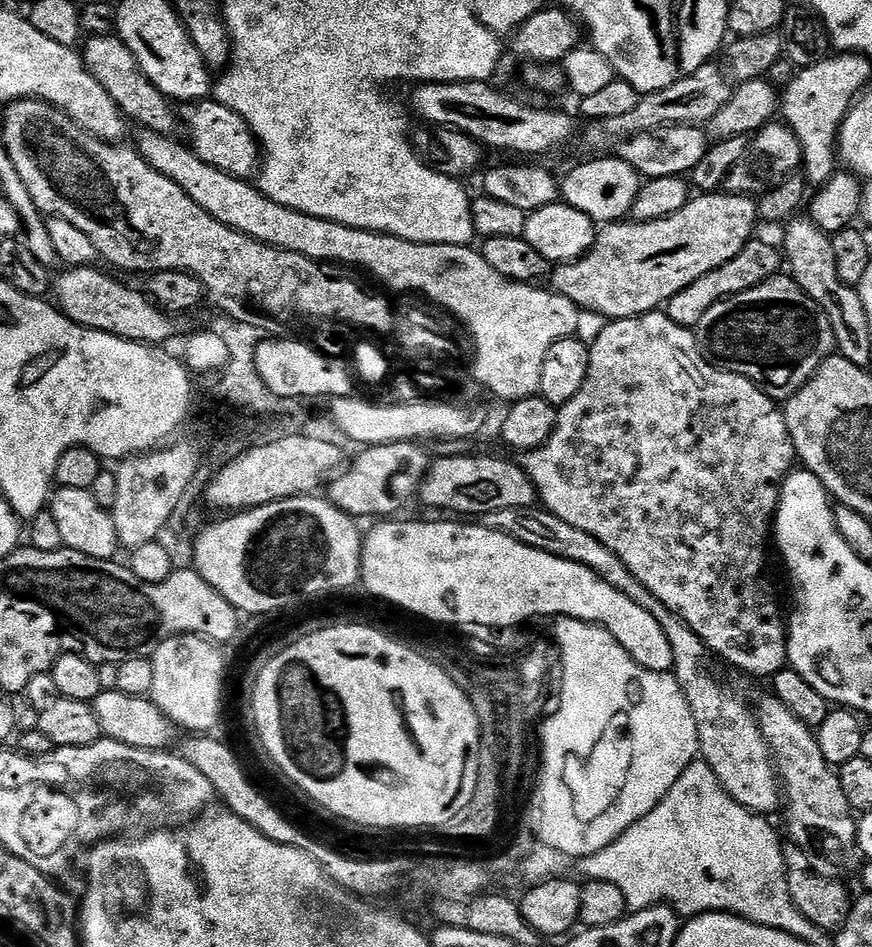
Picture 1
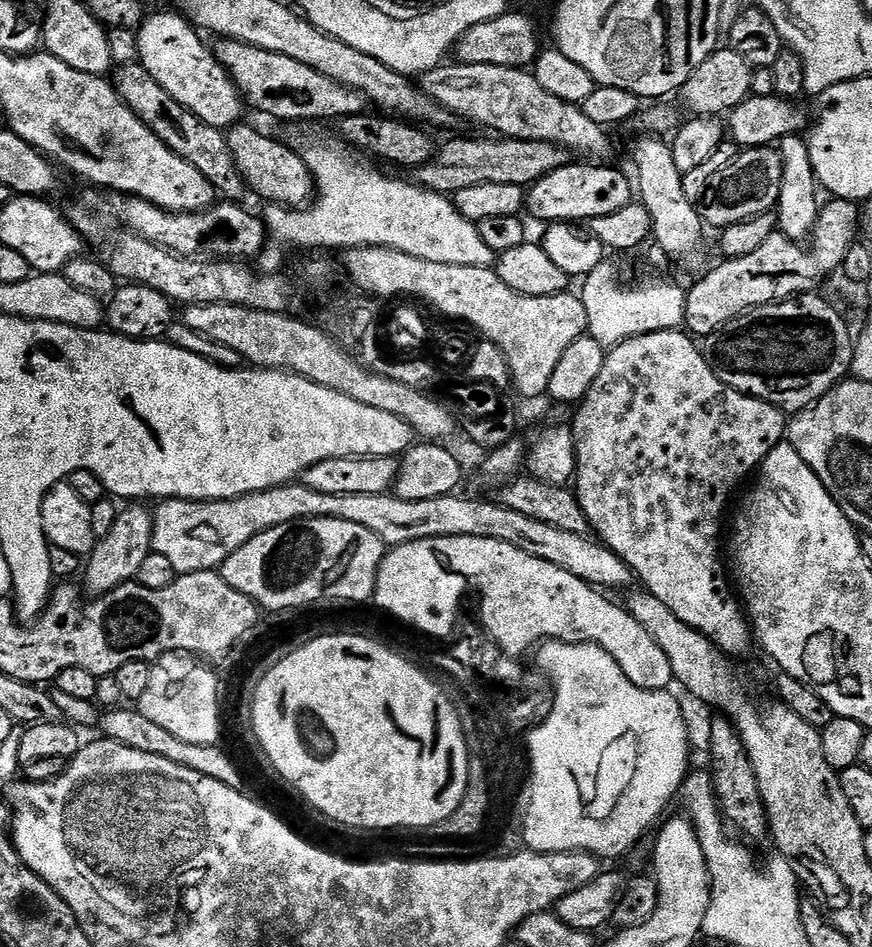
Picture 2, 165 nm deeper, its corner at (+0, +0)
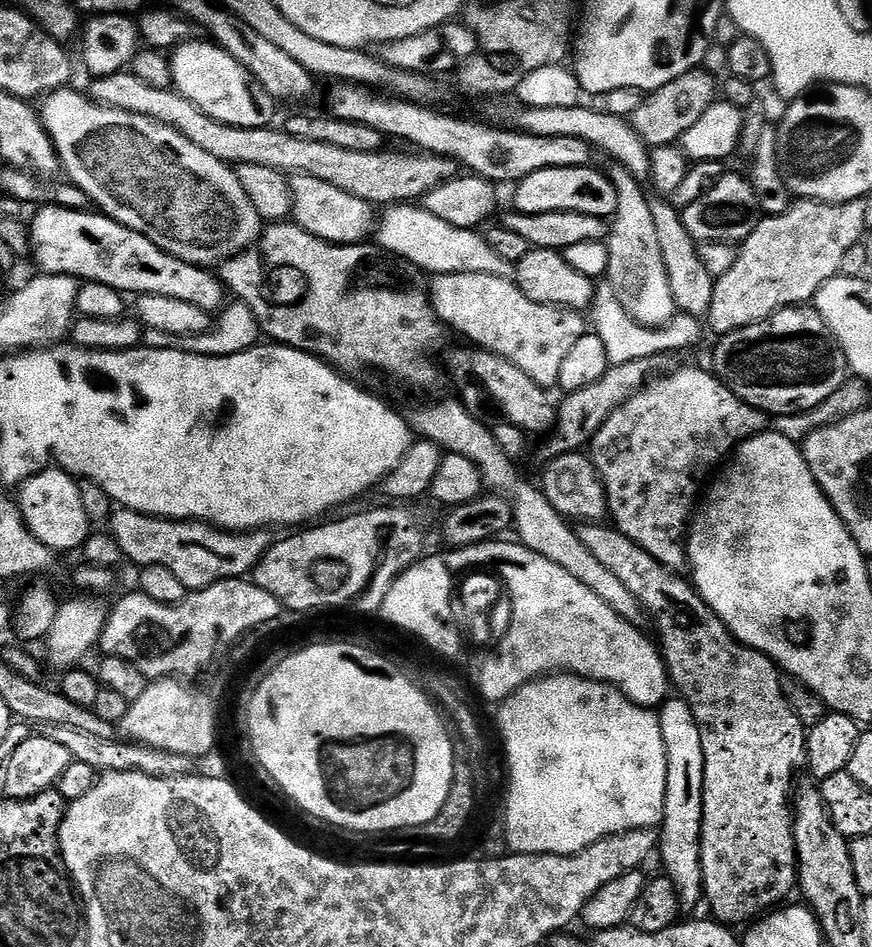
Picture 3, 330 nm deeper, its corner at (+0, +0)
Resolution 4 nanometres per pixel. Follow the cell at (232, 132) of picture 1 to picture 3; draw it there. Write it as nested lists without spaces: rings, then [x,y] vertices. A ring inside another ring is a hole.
[[[296,174],[291,177],[290,180],[290,191],[292,194],[292,214],[291,219],[295,222],[295,224],[303,230],[306,234],[310,234],[314,238],[318,238],[319,240],[324,240],[327,244],[363,244],[369,238],[368,235],[373,235],[374,229],[378,224],[378,216],[375,212],[373,205],[367,204],[362,198],[354,198],[354,194],[346,194],[346,190],[338,190],[338,186],[330,186],[328,182],[322,182],[320,178],[314,178],[313,176],[305,176],[303,174]]]

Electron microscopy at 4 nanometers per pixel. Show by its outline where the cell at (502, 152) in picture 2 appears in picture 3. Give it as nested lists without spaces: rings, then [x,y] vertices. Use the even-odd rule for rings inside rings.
[[[131,71],[116,72],[113,76],[102,76],[91,81],[91,99],[105,108],[117,108],[123,112],[133,112],[139,116],[149,116],[154,122],[165,124],[182,134],[198,150],[206,150],[206,154],[214,154],[214,158],[224,161],[229,166],[253,164],[268,166],[270,170],[285,174],[303,174],[320,178],[330,186],[338,186],[338,190],[346,190],[346,194],[354,194],[354,198],[362,198],[373,206],[408,206],[413,202],[423,201],[426,194],[446,182],[461,175],[462,169],[456,161],[445,156],[427,154],[408,154],[405,160],[395,160],[392,156],[384,156],[380,152],[355,152],[354,150],[338,150],[336,146],[298,140],[293,136],[267,128],[239,128],[226,126],[217,120],[211,120],[198,106],[169,89],[155,89],[132,75]]]

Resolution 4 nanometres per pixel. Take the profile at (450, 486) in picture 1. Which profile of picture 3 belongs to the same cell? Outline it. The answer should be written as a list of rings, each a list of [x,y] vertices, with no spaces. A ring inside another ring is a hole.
[[[601,523],[579,525],[578,535],[582,546],[586,546],[586,550],[590,550],[590,554],[594,554],[594,558],[598,558],[598,562],[602,562],[602,566],[604,566],[606,570],[610,570],[610,574],[614,574],[614,578],[618,578],[618,582],[640,603],[640,608],[643,610],[645,617],[647,617],[649,621],[653,620],[653,622],[656,623],[657,637],[655,636],[655,639],[658,641],[658,651],[663,659],[664,666],[668,669],[668,678],[671,687],[675,689],[675,691],[676,688],[680,691],[677,692],[679,699],[685,700],[690,706],[690,710],[698,722],[698,734],[702,738],[702,758],[704,759],[702,820],[700,826],[700,870],[703,903],[705,905],[708,903],[708,908],[712,911],[709,912],[711,919],[725,926],[737,926],[736,924],[744,923],[744,925],[747,925],[749,922],[763,917],[769,910],[783,905],[785,901],[787,901],[784,899],[786,899],[791,892],[794,892],[798,884],[796,878],[796,847],[793,844],[792,834],[792,804],[790,801],[794,796],[792,779],[796,776],[796,768],[803,769],[808,763],[808,756],[804,752],[806,743],[804,723],[794,715],[791,706],[788,704],[785,685],[780,685],[781,673],[778,671],[777,665],[773,664],[772,661],[769,660],[767,656],[762,655],[762,653],[753,652],[750,648],[741,647],[734,639],[732,633],[724,627],[724,623],[716,619],[716,615],[708,609],[703,598],[696,593],[695,587],[693,587],[683,575],[671,572],[668,568],[661,566],[654,557],[646,554],[646,552],[634,542],[630,542],[621,532],[617,532],[615,527],[604,527]]]

